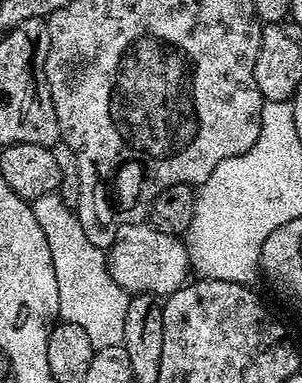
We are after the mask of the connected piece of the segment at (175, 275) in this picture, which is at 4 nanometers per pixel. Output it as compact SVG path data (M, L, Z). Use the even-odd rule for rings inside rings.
M147 222L125 224L118 228L106 254L109 274L129 293L153 293L167 297L181 289L190 275L190 257L185 242L179 236L162 232Z

